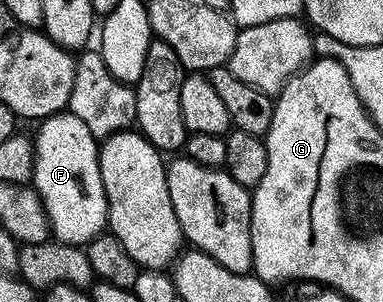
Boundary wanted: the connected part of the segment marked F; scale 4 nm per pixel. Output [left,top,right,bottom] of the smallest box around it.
[31,109,109,243]

